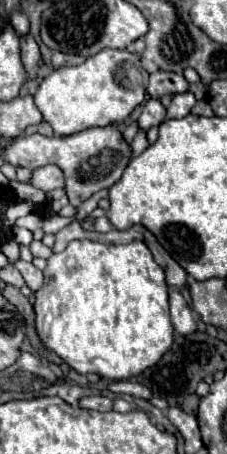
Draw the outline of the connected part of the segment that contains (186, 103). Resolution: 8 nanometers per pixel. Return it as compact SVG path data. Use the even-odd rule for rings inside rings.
M181 92L175 94L169 108L167 108L167 118L183 118L191 112L191 108L195 106L195 96L191 92Z

